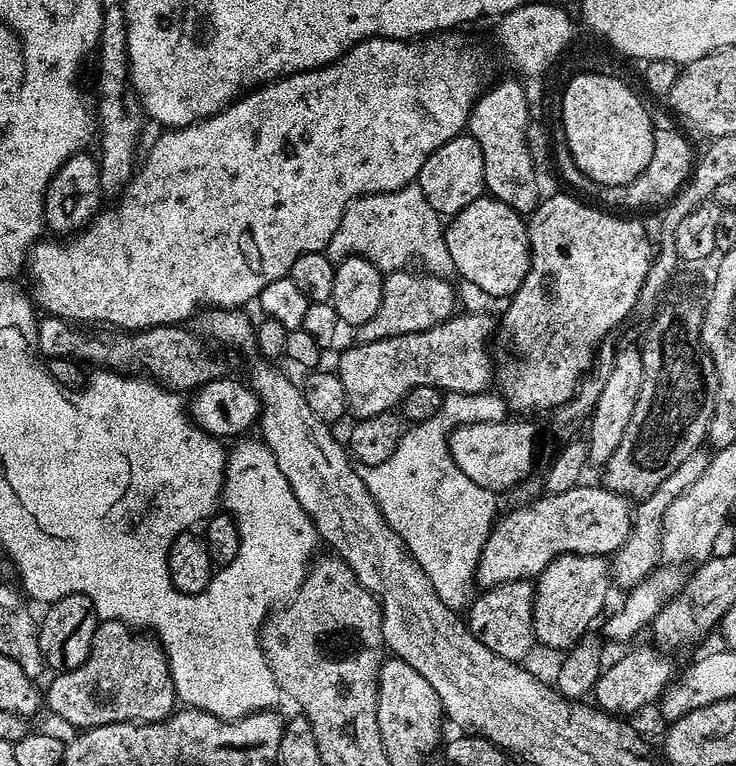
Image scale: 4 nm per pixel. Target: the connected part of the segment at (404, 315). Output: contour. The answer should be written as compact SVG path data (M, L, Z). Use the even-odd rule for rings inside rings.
M401 270L387 273L384 276L382 306L378 306L378 314L374 314L374 318L370 318L370 322L359 325L359 343L369 344L402 334L424 332L428 328L438 326L453 315L457 309L455 308L456 294L452 290L452 286L442 277L430 276L423 270Z

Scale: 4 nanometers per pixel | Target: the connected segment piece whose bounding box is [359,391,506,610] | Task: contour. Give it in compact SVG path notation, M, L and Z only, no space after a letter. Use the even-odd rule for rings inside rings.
M447 393L438 414L421 424L412 424L400 437L398 450L386 462L359 469L362 482L366 482L380 513L400 535L408 553L422 566L438 598L448 608L469 607L474 596L476 567L498 514L497 493L478 486L478 482L470 482L458 470L448 449L448 435L461 424L502 422L505 418L506 405L498 394Z

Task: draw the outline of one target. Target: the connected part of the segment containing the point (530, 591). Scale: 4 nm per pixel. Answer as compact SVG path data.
M532 580L502 582L496 588L481 591L471 601L466 612L467 626L474 634L474 638L478 638L482 646L494 650L494 654L506 656L517 662L523 661L525 659L523 656L536 644L532 625L535 597L536 589Z

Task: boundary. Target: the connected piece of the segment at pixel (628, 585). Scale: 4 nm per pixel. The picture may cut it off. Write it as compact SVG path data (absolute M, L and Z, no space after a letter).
M696 449L686 462L682 462L682 466L678 466L678 470L673 470L660 483L658 490L654 490L654 494L643 497L635 505L630 534L626 538L626 542L622 542L620 549L612 553L610 557L610 580L615 587L617 584L618 587L624 588L623 590L631 590L641 584L651 572L657 570L658 563L662 558L660 540L664 529L666 510L670 510L670 502L674 502L674 498L678 498L678 494L690 490L690 486L694 486L694 482L698 482L698 478L702 478L709 459L708 452L704 453L703 449Z

